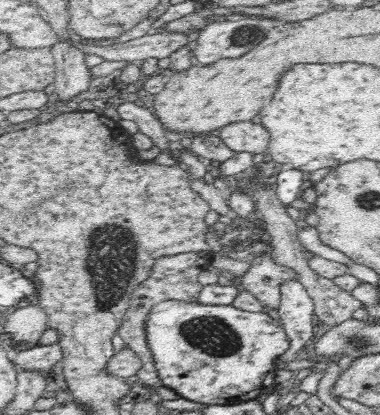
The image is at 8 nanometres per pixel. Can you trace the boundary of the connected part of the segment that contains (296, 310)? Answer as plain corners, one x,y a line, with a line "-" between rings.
296,278
283,283
280,305
277,307
279,322
290,347
281,355
281,361
295,360
295,353
311,343
317,329
315,303

